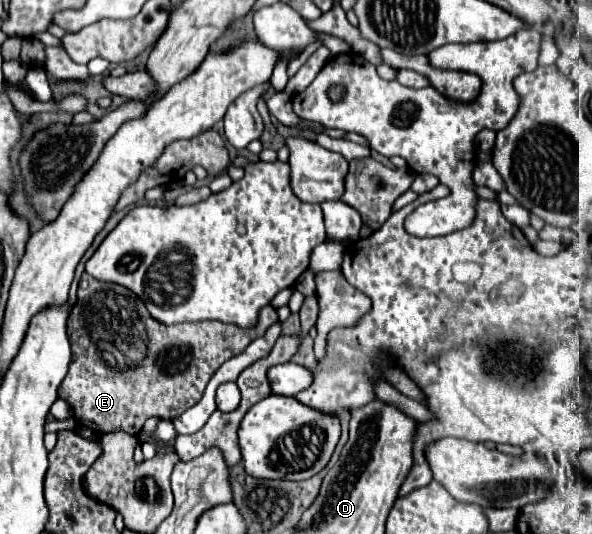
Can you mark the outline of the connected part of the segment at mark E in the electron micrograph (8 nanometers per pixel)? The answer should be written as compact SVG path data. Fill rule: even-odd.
M82 274L78 300L66 324L72 344L72 362L66 378L58 388L58 396L70 402L72 416L78 424L88 426L100 434L122 430L130 436L136 436L148 418L156 416L174 420L176 416L192 408L202 398L212 374L226 360L240 354L252 340L264 336L264 332L276 322L276 310L272 306L266 306L258 314L258 324L254 324L254 328L238 328L236 324L222 324L214 320L166 326L148 314L144 302L132 290Z

